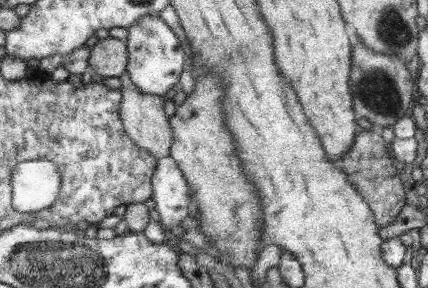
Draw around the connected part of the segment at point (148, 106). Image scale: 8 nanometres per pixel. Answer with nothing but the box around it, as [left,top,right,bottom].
[120,72,174,160]

